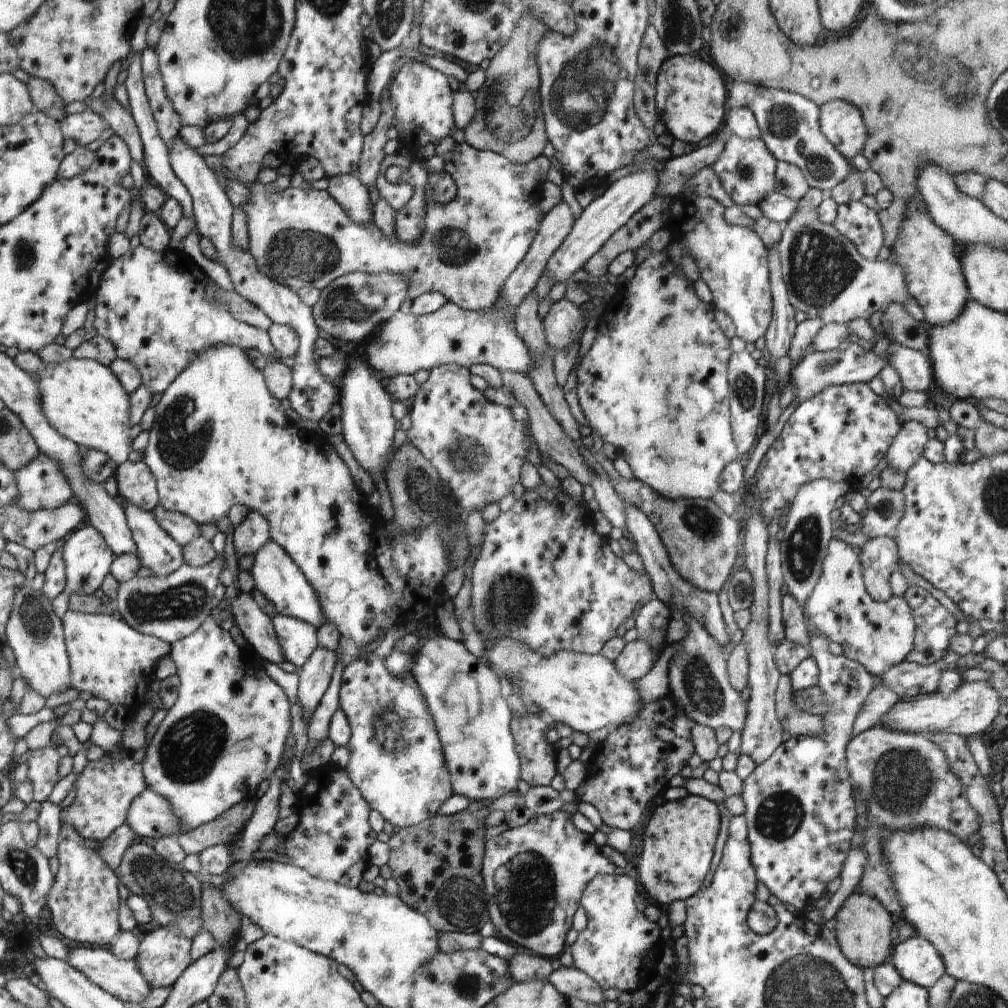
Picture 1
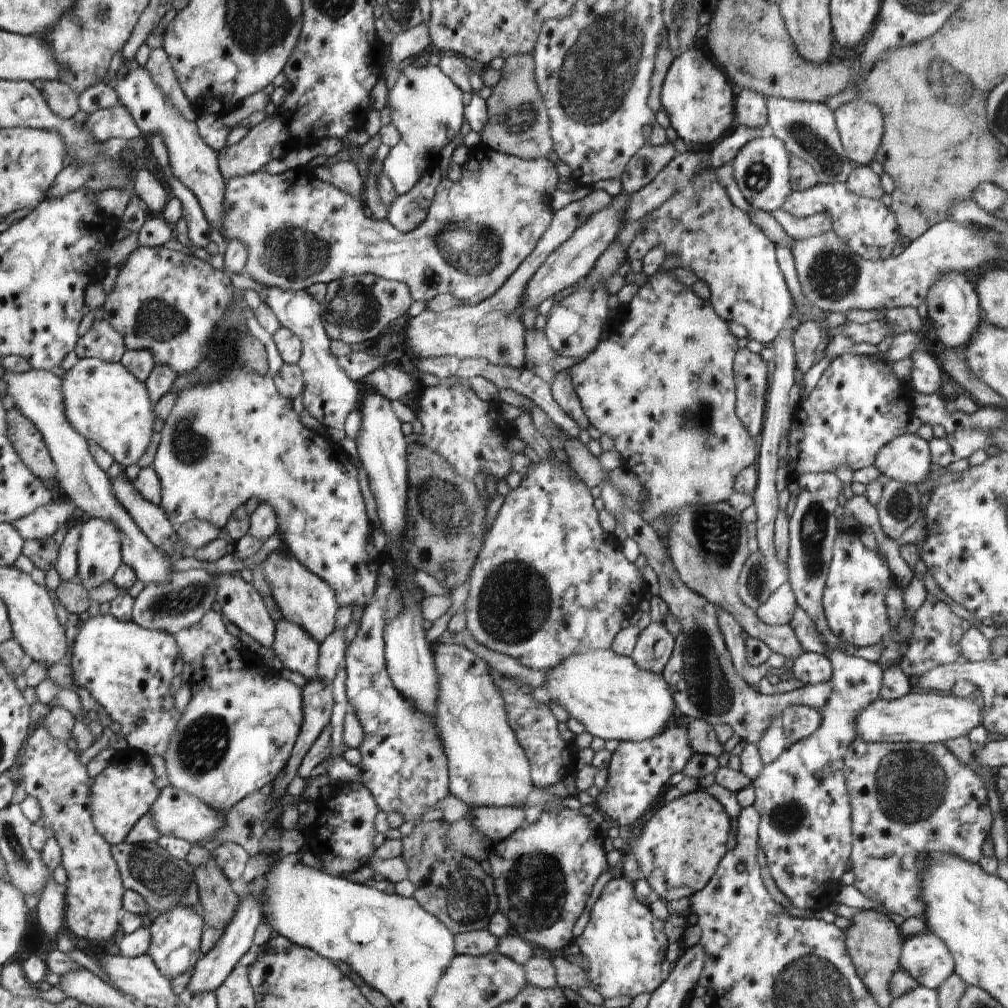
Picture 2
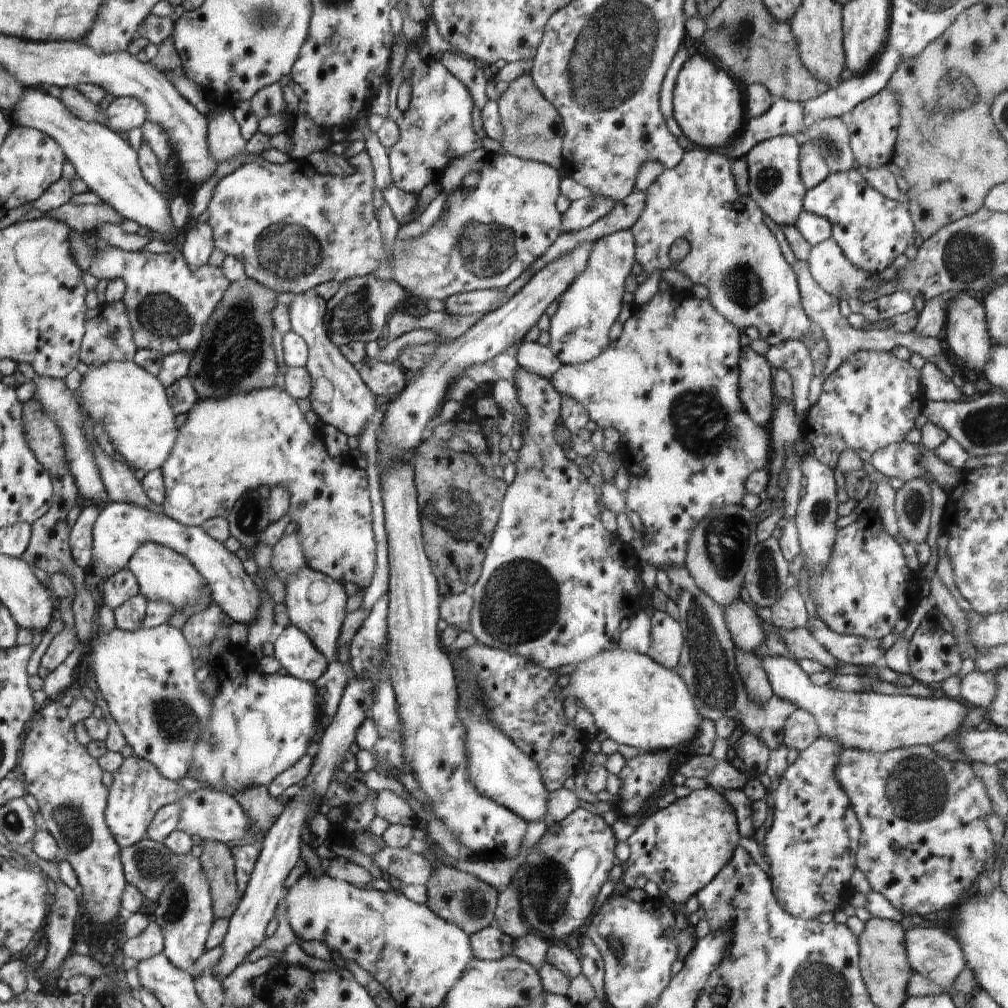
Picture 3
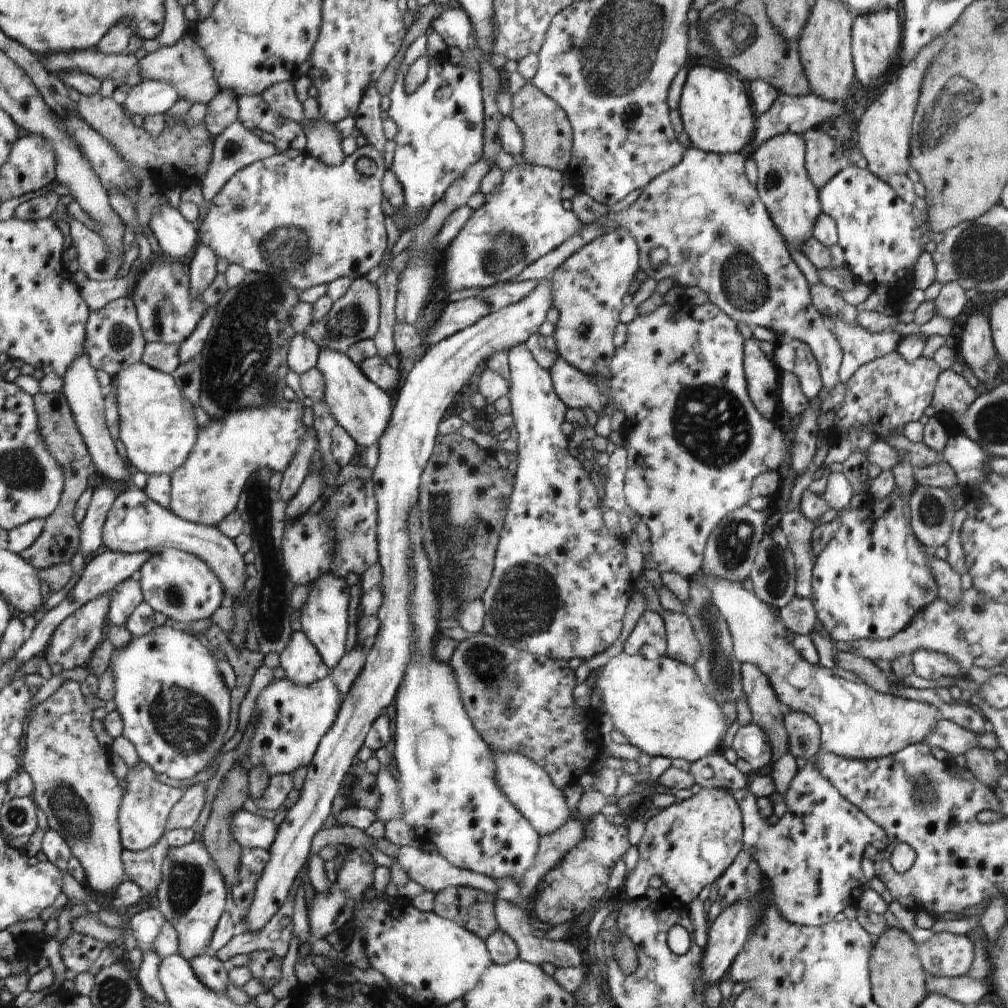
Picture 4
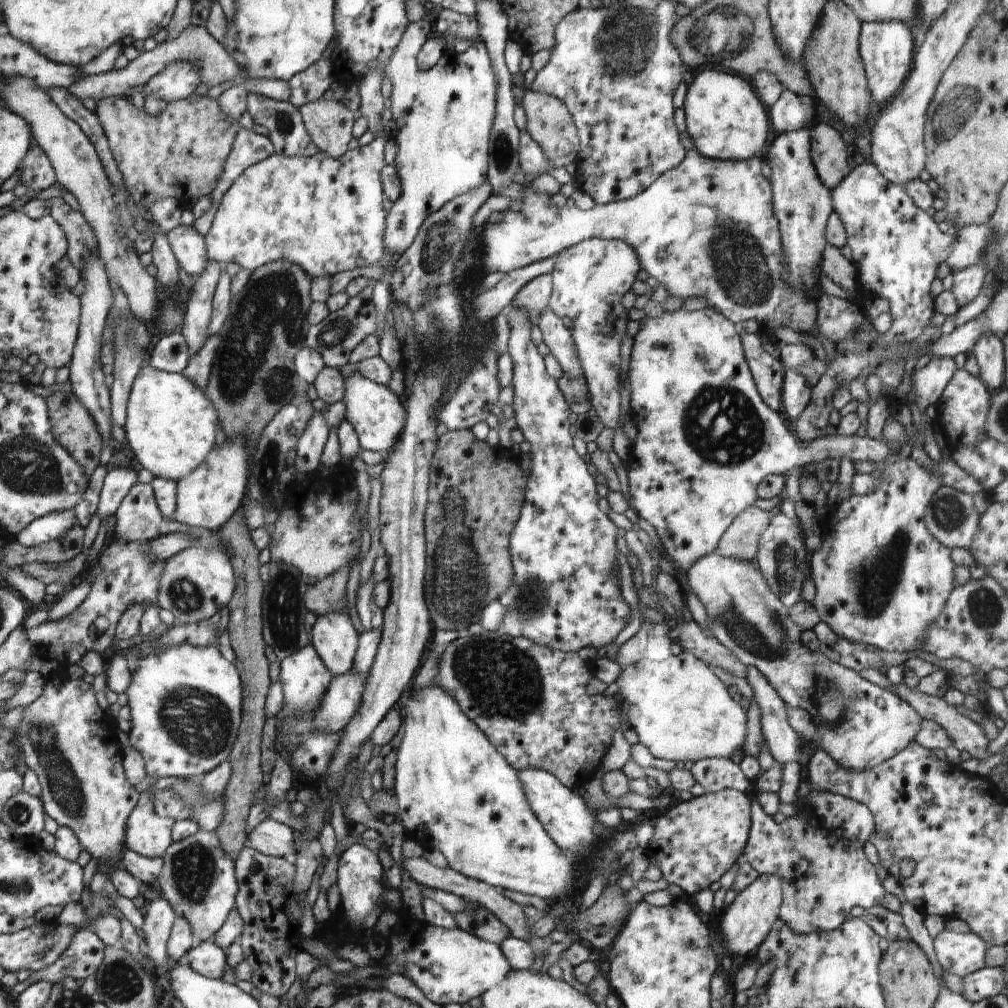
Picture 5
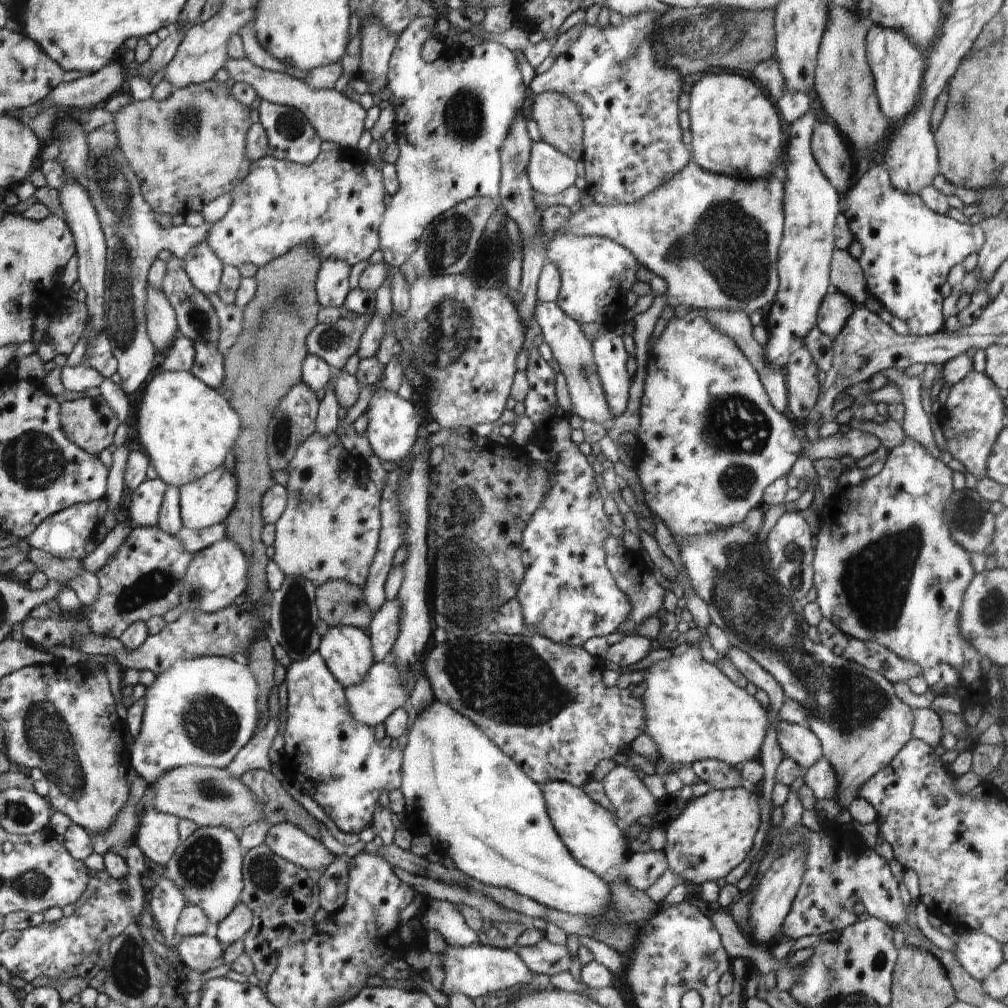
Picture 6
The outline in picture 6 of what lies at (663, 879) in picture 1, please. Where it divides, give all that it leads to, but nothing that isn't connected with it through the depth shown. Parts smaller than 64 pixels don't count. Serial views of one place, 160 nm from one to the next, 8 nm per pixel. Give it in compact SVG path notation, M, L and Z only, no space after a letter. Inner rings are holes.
M742 787L715 789L688 803L682 814L663 827L668 868L678 881L702 884L725 878L748 856L761 824L759 791Z

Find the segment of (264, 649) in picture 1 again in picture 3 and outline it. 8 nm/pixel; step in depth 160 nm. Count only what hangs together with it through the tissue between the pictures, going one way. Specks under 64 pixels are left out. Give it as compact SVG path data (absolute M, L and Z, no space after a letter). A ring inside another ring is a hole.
M110 501L100 510L93 526L93 575L92 580L104 582L107 578L126 569L138 548L145 542L157 542L178 551L200 572L202 578L212 590L213 601L230 616L231 621L246 624L253 623L260 614L261 598L254 577L247 574L242 561L230 552L224 544L218 542L202 527L189 527L176 522L166 515L155 515L144 507L130 503Z

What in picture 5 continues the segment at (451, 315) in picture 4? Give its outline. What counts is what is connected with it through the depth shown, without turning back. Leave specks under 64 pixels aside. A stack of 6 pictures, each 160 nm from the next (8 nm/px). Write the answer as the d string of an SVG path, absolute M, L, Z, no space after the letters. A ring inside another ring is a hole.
M557 256L506 273L496 285L480 293L473 301L475 324L494 320L511 305L516 293L533 278L553 271Z

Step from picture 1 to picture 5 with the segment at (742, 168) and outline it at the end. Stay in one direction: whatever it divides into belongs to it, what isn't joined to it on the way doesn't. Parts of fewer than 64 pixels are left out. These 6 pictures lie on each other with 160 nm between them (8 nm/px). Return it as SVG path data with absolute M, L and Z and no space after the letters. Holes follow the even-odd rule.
M811 127L785 132L774 139L764 160L772 170L769 181L782 239L783 277L791 285L808 289L817 287L814 281L820 272L823 248L827 243L825 226L834 212L831 190L822 184L814 166L812 142Z

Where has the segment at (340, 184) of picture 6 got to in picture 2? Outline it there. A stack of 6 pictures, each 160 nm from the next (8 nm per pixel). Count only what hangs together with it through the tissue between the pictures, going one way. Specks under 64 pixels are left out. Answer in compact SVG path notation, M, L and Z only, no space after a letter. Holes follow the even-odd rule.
M484 142L474 145L466 157L464 164L461 166L462 177L464 180L453 182L444 175L443 179L436 187L434 198L427 212L427 217L409 233L402 233L393 227L387 219L380 221L380 228L374 228L374 218L370 217L366 220L364 216L364 208L360 202L356 202L353 195L348 194L340 188L332 186L330 183L324 182L314 175L314 171L306 170L305 166L296 169L290 169L282 174L270 175L266 170L257 172L256 174L246 175L243 177L232 177L228 180L228 187L225 193L225 217L222 219L220 228L221 235L224 240L234 239L242 241L248 249L246 264L244 265L244 274L256 280L264 287L276 287L285 291L305 291L310 285L317 283L329 284L329 282L337 281L342 277L349 275L376 275L391 281L400 281L408 286L411 297L418 302L428 302L430 298L434 298L439 294L453 294L458 297L464 305L477 305L479 302L485 301L493 296L497 290L505 284L508 277L520 266L520 263L534 250L536 243L540 237L547 232L552 218L552 192L556 190L556 168L554 164L547 158L537 159L521 159L514 155L504 154L502 151L495 151L488 147Z

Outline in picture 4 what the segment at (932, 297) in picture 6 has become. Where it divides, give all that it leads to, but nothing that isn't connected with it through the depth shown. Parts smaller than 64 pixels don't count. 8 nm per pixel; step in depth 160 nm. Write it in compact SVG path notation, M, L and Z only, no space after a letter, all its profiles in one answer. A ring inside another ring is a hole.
M850 166L840 170L826 186L820 188L818 200L822 206L822 213L830 216L836 222L838 230L838 245L845 251L846 271L849 275L856 274L864 278L865 284L875 288L881 286L894 286L898 280L904 280L914 270L919 257L926 249L931 249L931 244L914 220L913 206L906 204L897 197L890 184L878 179L868 168ZM824 315L826 327L834 334L843 351L843 360L838 370L841 383L850 381L858 368L868 364L874 358L888 356L896 352L902 338L897 332L875 334L864 330L858 324L848 324L836 316Z

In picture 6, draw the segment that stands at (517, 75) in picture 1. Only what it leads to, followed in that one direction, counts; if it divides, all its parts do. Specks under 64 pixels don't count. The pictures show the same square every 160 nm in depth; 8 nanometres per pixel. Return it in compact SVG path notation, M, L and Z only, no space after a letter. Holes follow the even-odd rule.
M552 91L537 95L532 104L532 119L540 129L543 142L576 163L584 157L582 114L568 95Z

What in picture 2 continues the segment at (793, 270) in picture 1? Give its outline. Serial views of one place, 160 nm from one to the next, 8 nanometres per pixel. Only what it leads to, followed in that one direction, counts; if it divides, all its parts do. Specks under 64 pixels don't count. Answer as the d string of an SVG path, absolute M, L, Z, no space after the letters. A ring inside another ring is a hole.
M948 219L932 225L901 254L895 257L890 255L884 260L862 259L838 238L833 229L811 239L793 240L791 251L807 304L811 307L814 304L823 312L843 312L845 315L850 310L887 311L905 306L918 308L925 302L929 288L944 273L966 274L982 268L990 259L1005 260L997 243L986 239L980 231L974 231L972 226L967 227Z

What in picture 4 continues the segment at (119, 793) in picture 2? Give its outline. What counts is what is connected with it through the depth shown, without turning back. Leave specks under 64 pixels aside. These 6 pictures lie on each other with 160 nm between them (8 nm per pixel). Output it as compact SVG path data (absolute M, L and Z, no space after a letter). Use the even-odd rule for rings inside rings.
M138 762L138 766L129 768L126 774L126 796L121 806L119 822L121 824L122 843L130 851L142 851L156 845L164 838L169 818L181 801L184 794L180 788L172 788L164 782L160 782L154 770L144 762Z

